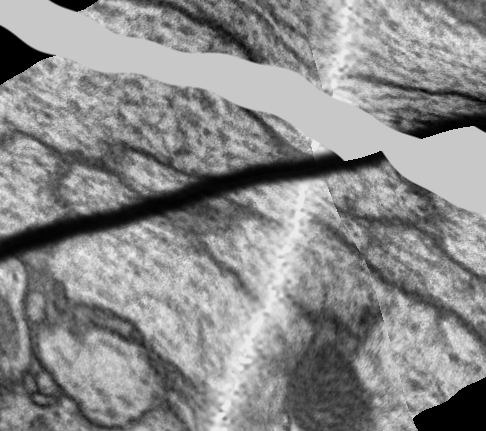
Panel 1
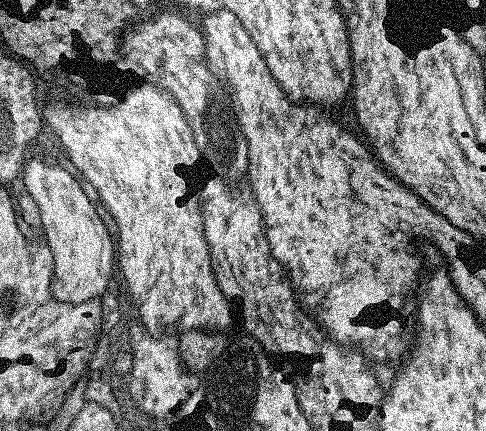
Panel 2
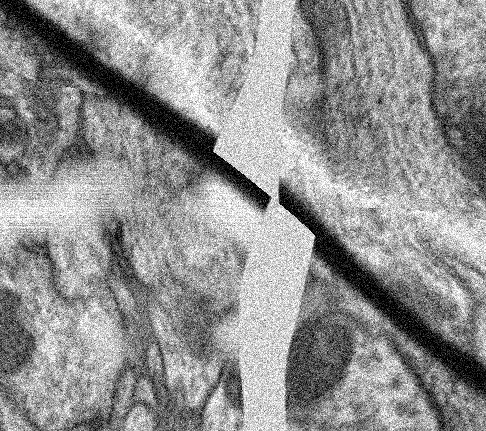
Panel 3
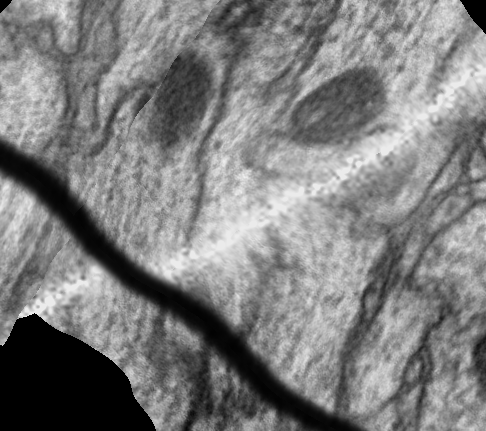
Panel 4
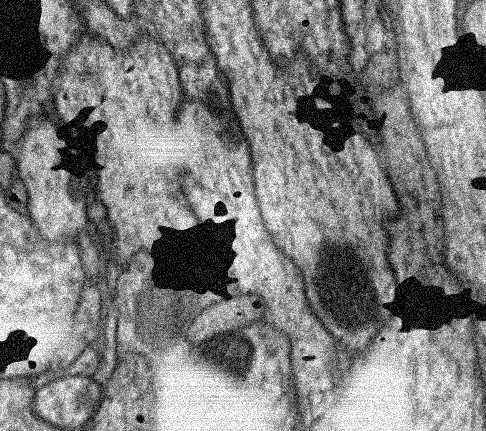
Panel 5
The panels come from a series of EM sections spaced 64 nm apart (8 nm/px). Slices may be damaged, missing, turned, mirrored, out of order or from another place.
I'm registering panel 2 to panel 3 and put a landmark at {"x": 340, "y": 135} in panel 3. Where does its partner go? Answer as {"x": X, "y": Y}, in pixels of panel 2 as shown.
{"x": 381, "y": 129}

